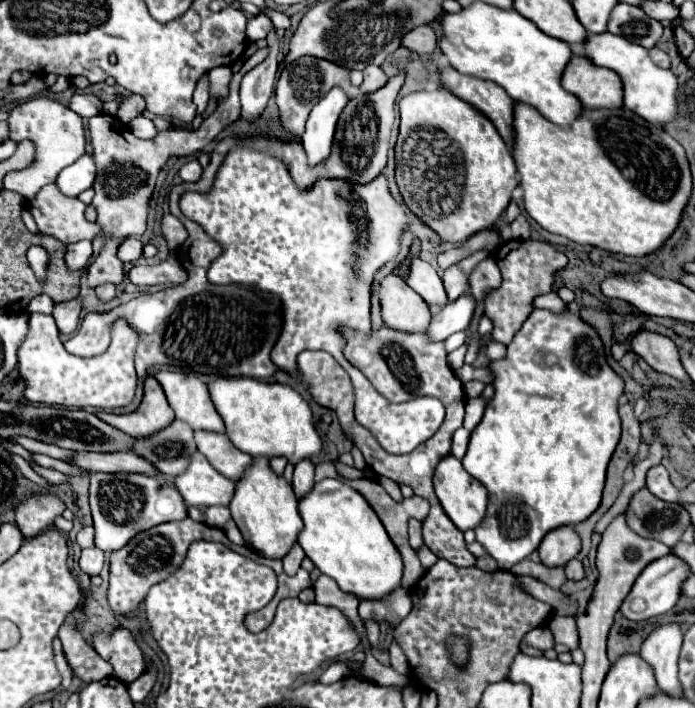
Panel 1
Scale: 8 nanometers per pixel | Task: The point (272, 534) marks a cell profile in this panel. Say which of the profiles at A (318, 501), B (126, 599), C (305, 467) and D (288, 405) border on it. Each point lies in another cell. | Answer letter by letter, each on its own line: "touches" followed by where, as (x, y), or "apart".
A: touches (302, 521)
B: touches (260, 554)
C: touches (293, 492)
D: touches (261, 457)

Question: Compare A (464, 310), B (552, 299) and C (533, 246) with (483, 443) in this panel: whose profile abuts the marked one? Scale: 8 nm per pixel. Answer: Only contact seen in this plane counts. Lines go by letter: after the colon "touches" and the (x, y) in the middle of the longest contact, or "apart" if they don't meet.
A: apart
B: touches (550, 310)
C: touches (519, 327)

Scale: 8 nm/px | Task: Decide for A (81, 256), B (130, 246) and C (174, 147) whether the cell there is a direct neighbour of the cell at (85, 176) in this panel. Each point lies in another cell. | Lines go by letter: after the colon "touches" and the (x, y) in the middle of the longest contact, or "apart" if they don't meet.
A: apart
B: apart
C: touches (96, 169)

